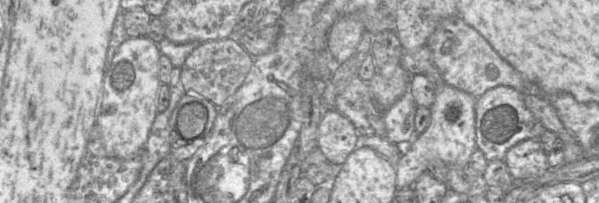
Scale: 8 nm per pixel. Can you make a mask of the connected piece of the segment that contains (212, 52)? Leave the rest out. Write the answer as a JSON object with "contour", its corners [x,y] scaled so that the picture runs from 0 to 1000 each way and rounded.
{"contour":[[[387,187],[336,212],[311,286],[302,340],[302,399],[311,458],[332,463],[367,527],[407,409],[424,281]]]}

